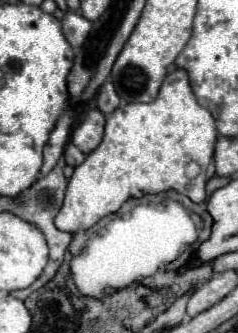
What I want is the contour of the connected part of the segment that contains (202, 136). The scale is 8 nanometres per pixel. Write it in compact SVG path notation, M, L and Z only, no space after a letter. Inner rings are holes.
M174 69L172 73L166 75L160 93L152 103L126 103L108 115L102 143L86 157L82 165L76 167L68 183L64 205L56 215L56 227L68 233L90 229L102 217L116 213L122 207L122 203L128 201L130 197L142 197L146 193L162 193L168 189L176 189L188 195L194 203L202 203L206 199L206 167L212 163L216 139L218 131L214 117L204 107L198 105L190 89L188 73L184 69ZM192 161L196 161L202 167L202 173L196 179L190 179L186 175L186 165Z

